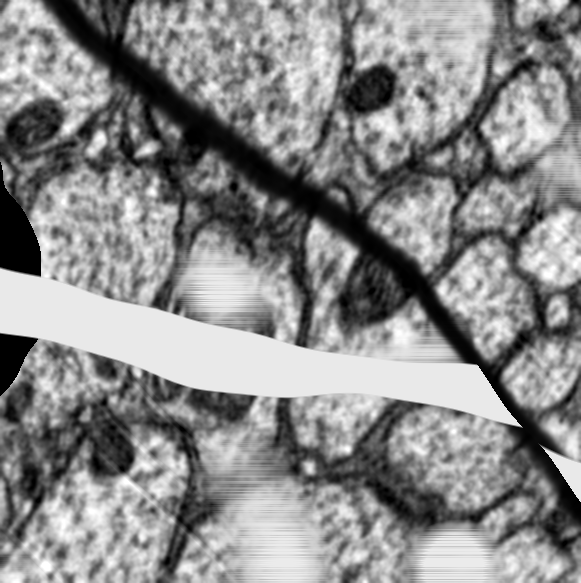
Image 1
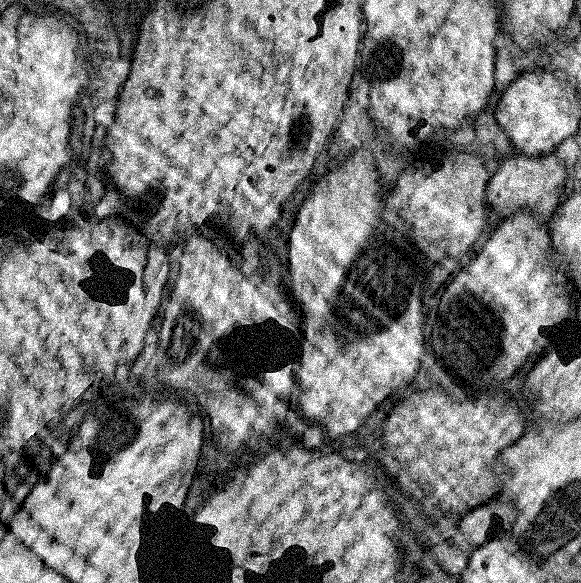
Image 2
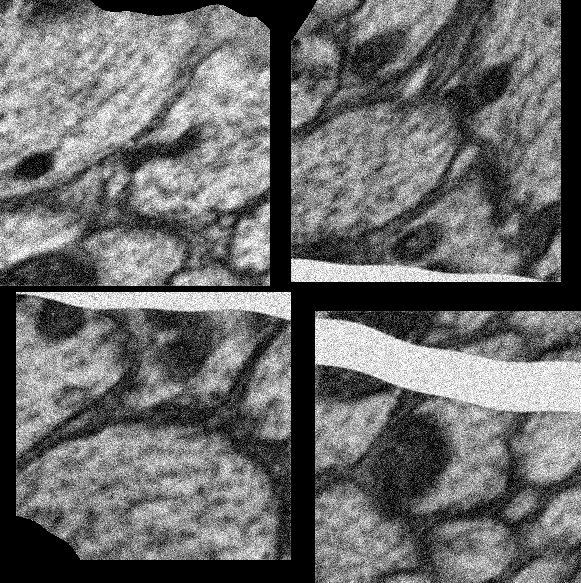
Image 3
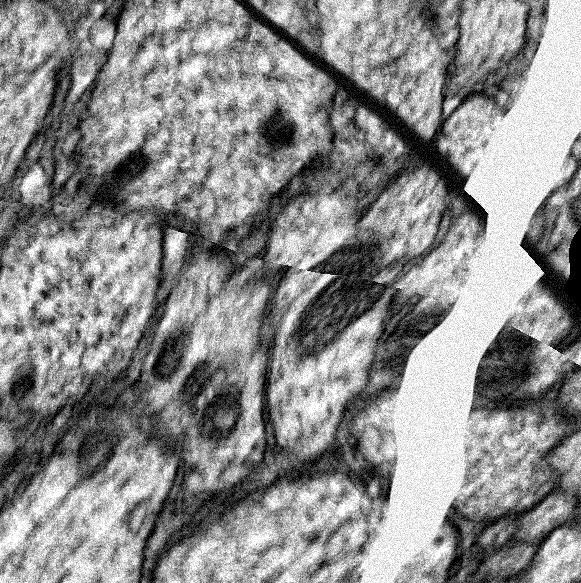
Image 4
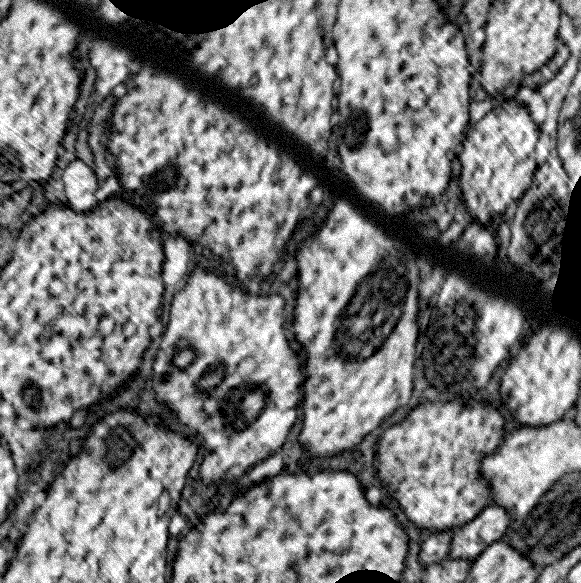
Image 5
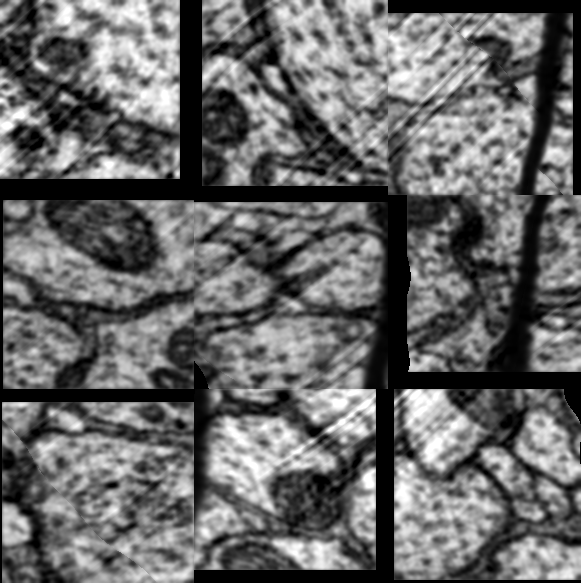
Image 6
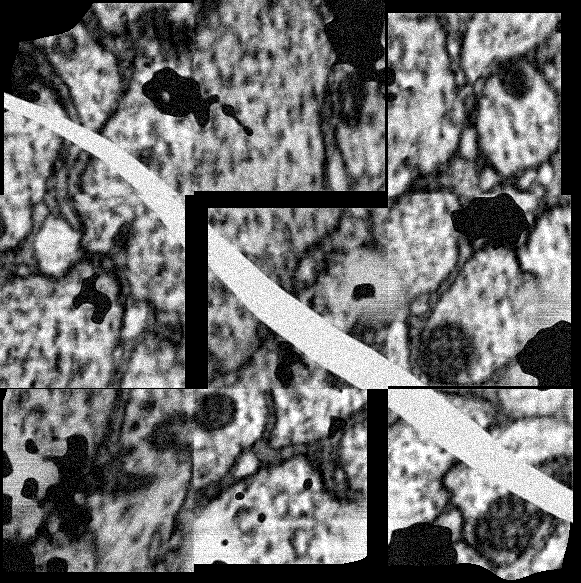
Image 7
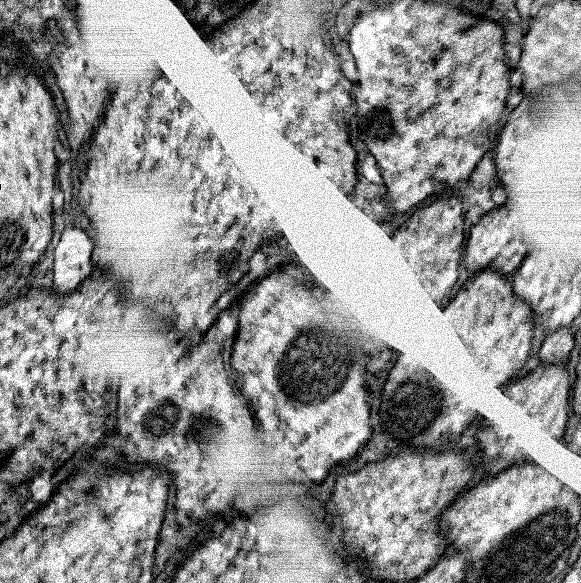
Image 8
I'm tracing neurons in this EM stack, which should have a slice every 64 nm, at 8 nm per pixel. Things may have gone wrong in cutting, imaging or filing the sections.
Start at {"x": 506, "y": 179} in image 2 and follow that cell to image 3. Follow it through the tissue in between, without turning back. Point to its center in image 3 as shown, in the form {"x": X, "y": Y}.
{"x": 550, "y": 318}

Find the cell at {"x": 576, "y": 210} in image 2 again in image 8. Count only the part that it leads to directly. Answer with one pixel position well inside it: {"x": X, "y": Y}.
{"x": 550, "y": 282}

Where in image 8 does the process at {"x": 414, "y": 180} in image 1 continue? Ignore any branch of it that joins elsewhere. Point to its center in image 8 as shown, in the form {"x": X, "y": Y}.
{"x": 427, "y": 251}

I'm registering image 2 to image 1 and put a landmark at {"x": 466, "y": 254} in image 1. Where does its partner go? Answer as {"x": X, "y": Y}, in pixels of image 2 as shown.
{"x": 506, "y": 227}

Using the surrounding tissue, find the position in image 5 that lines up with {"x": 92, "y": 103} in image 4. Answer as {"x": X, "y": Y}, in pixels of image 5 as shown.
{"x": 127, "y": 97}

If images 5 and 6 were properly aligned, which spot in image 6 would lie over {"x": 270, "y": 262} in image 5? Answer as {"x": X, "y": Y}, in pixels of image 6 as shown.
{"x": 56, "y": 326}

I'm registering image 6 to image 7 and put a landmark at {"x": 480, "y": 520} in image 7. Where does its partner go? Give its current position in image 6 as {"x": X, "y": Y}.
{"x": 489, "y": 430}

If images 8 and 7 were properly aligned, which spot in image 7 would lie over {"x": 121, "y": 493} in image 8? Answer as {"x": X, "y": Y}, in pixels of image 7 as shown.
{"x": 112, "y": 522}

